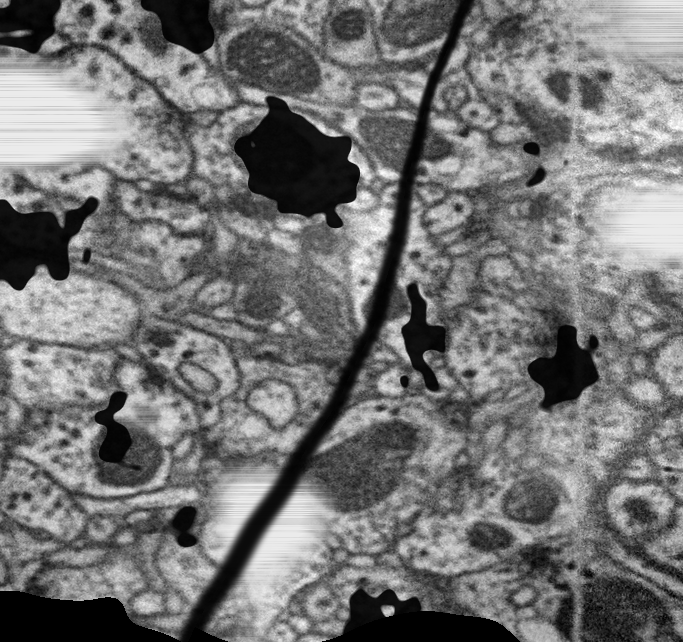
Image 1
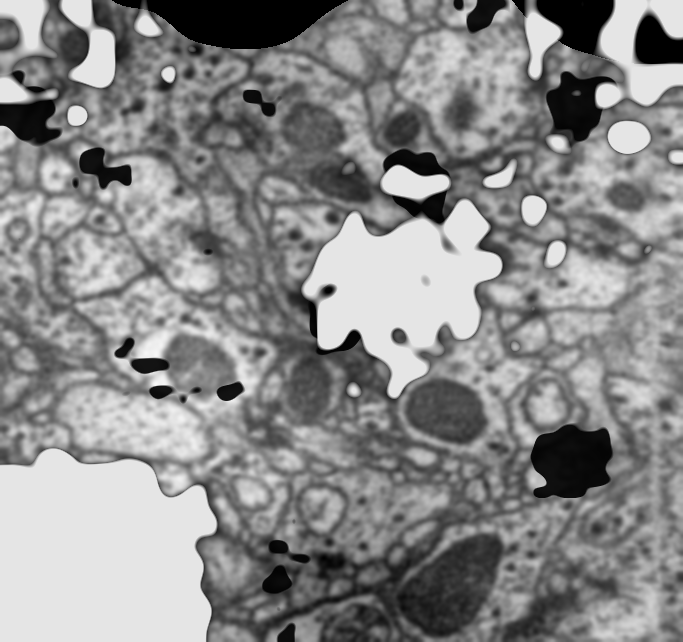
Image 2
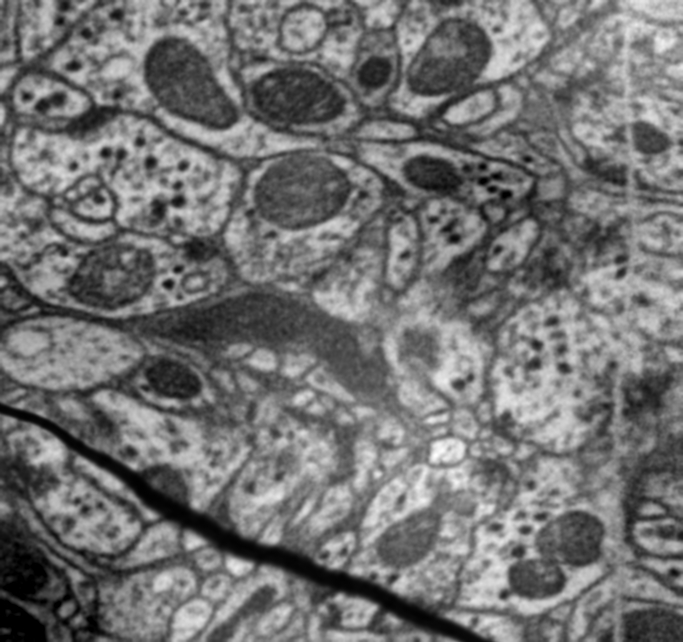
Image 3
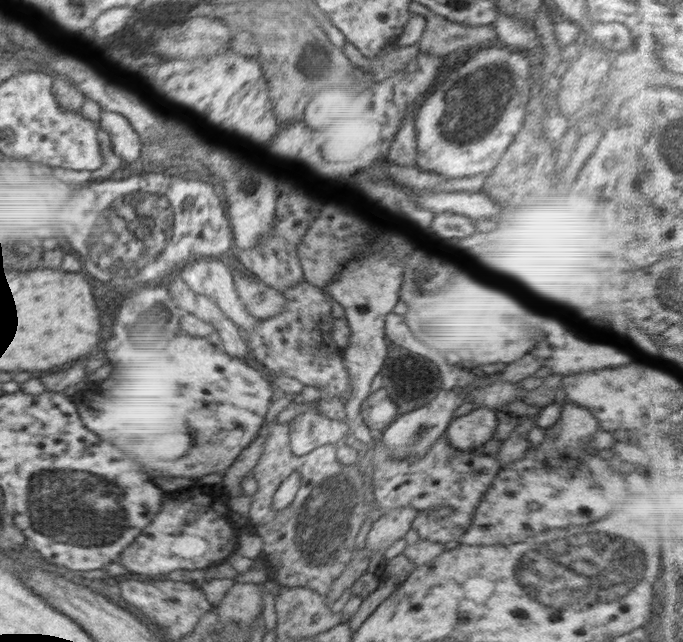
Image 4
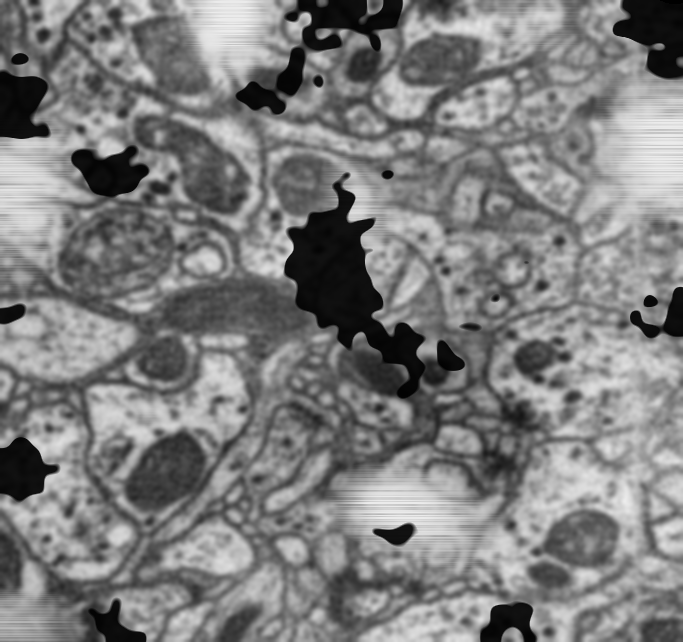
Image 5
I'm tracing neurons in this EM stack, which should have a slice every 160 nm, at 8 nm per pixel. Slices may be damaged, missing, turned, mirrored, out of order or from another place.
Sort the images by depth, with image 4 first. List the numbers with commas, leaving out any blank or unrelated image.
4, 5, 3, 1, 2

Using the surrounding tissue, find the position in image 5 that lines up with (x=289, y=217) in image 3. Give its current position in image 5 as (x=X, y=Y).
(x=297, y=212)

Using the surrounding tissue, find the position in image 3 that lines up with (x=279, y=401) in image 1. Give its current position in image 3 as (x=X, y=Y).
(x=298, y=460)

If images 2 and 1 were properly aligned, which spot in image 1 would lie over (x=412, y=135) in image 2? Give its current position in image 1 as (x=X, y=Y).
(x=366, y=28)

